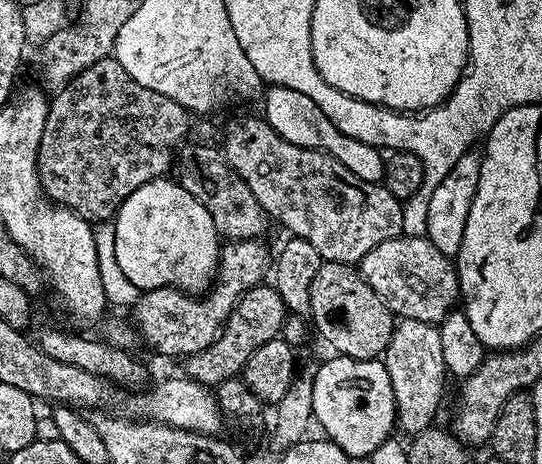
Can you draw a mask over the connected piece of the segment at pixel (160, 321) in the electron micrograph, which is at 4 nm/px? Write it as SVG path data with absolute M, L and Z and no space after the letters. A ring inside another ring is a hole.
M254 239L251 241L231 241L222 244L221 258L217 260L217 276L213 279L213 284L209 286L204 295L194 295L187 293L183 289L174 289L171 285L164 285L158 289L146 289L141 294L141 298L131 307L131 324L137 331L137 336L142 342L146 341L157 353L162 353L165 357L178 357L184 359L211 347L215 339L221 334L221 328L227 323L231 311L239 303L248 289L262 284L266 280L271 269L271 253L264 245L264 240Z

